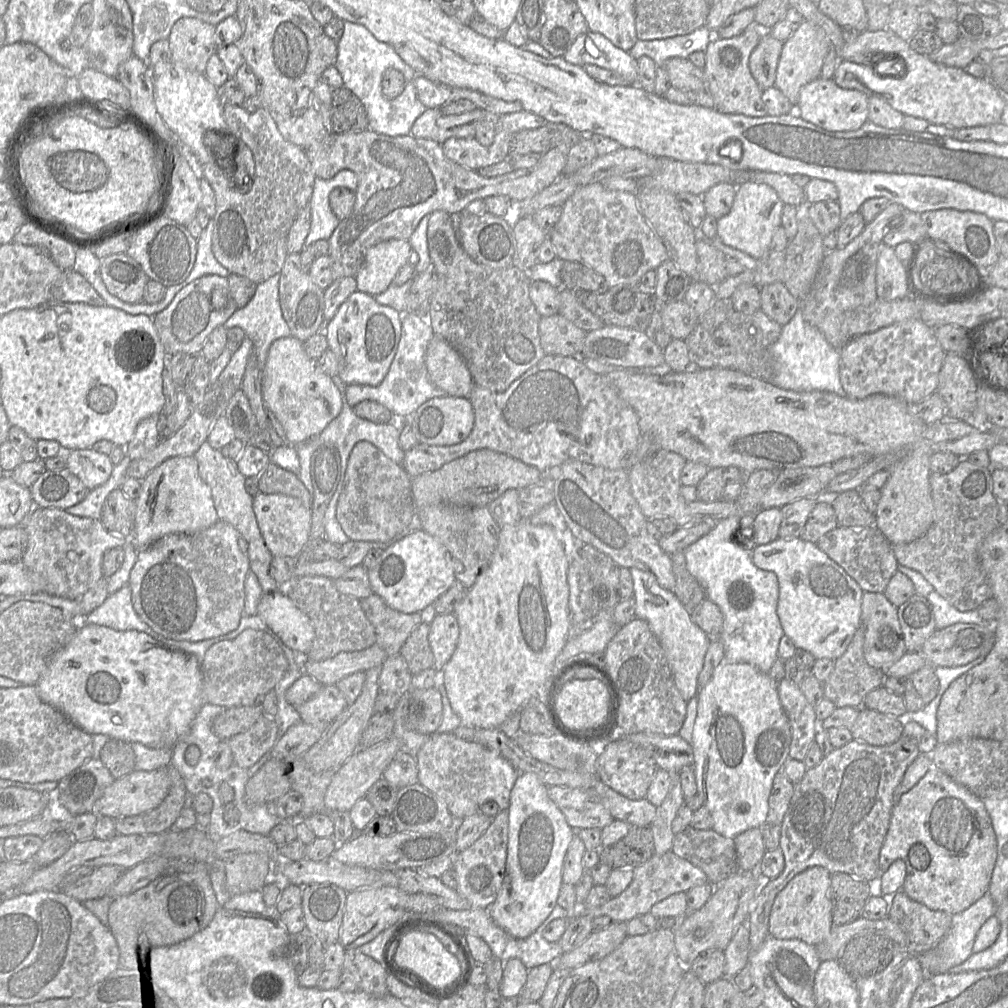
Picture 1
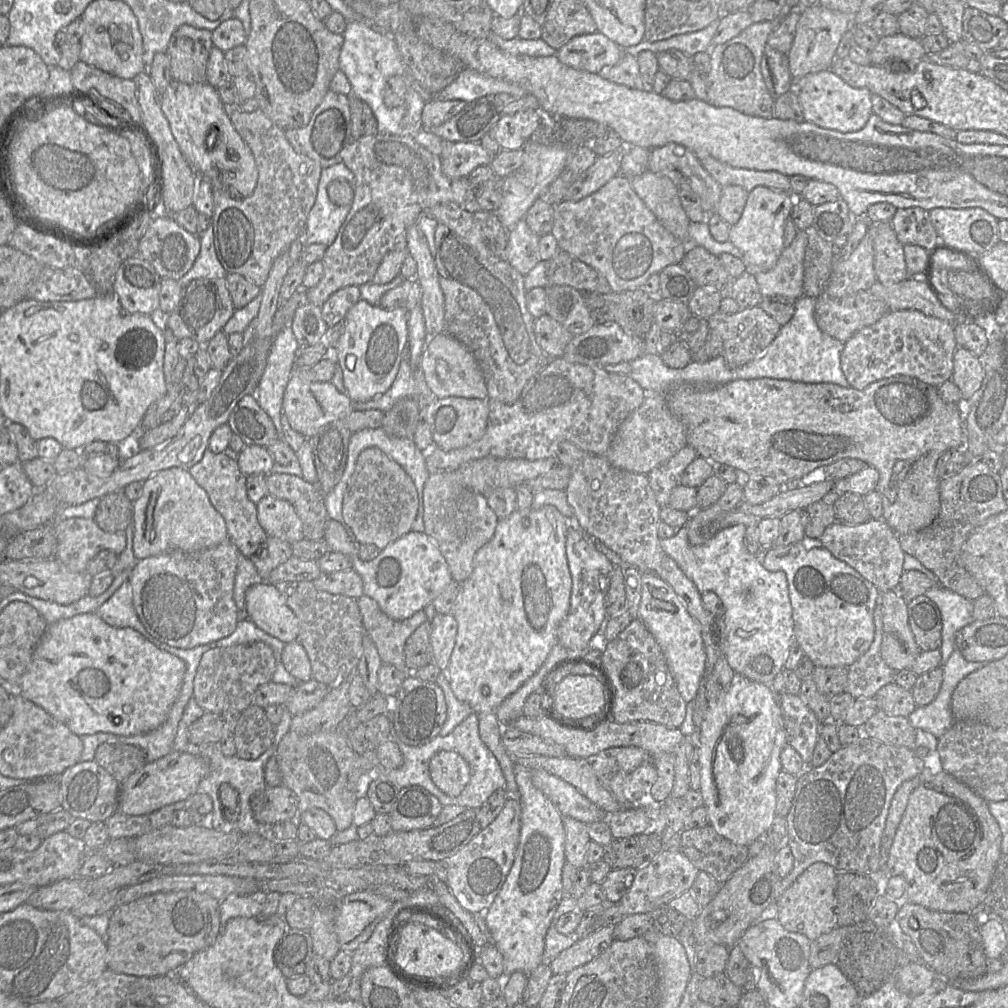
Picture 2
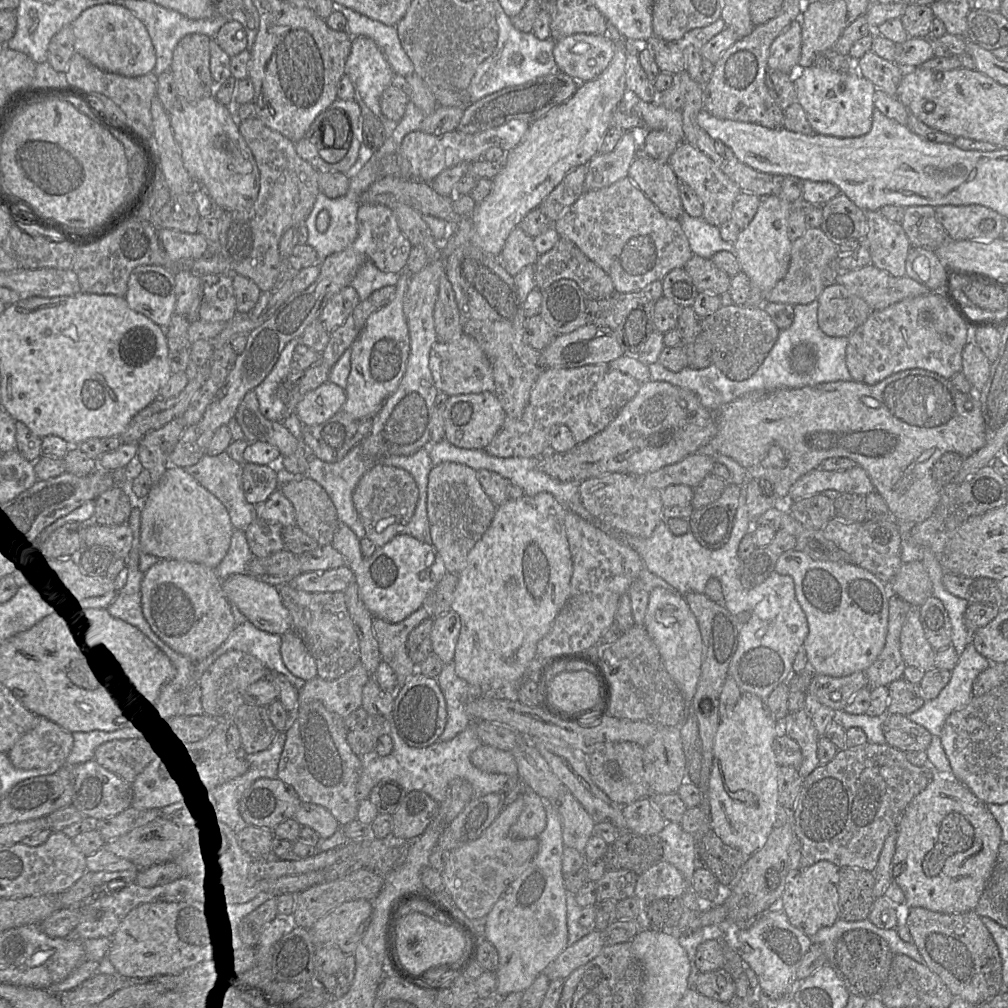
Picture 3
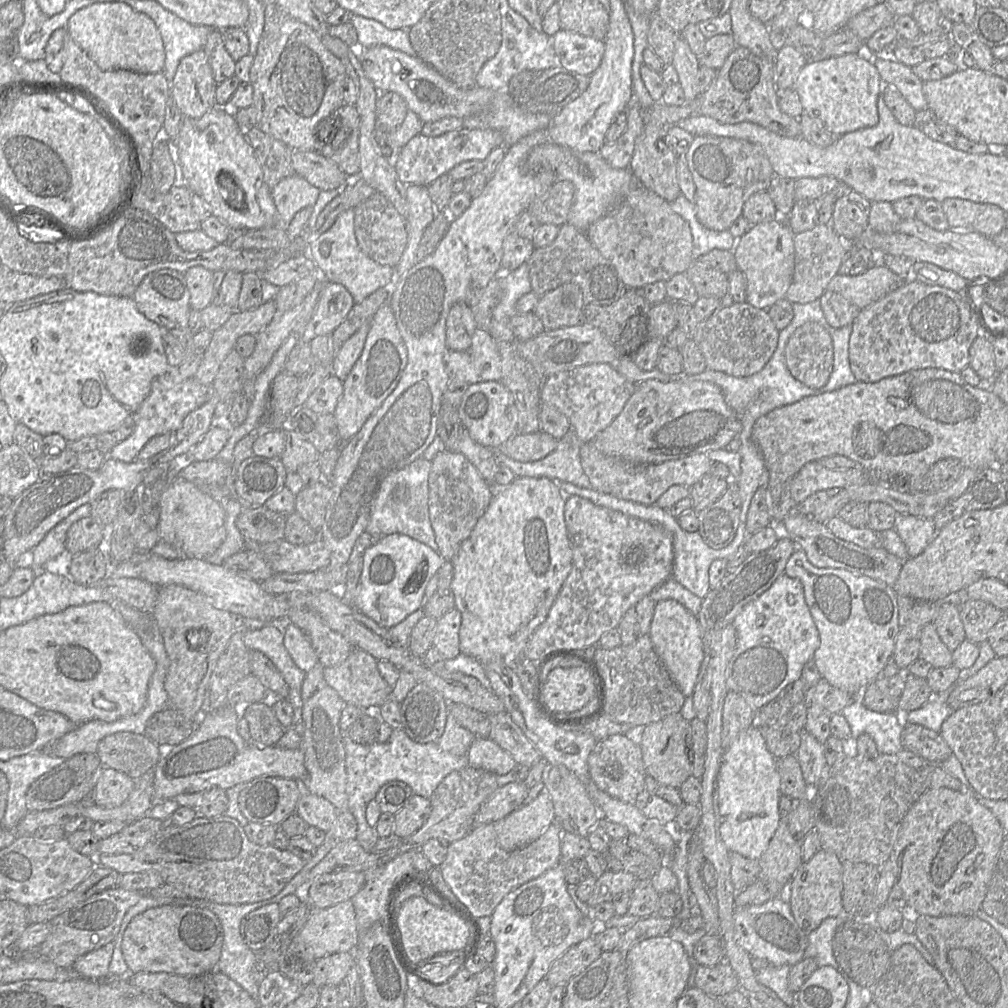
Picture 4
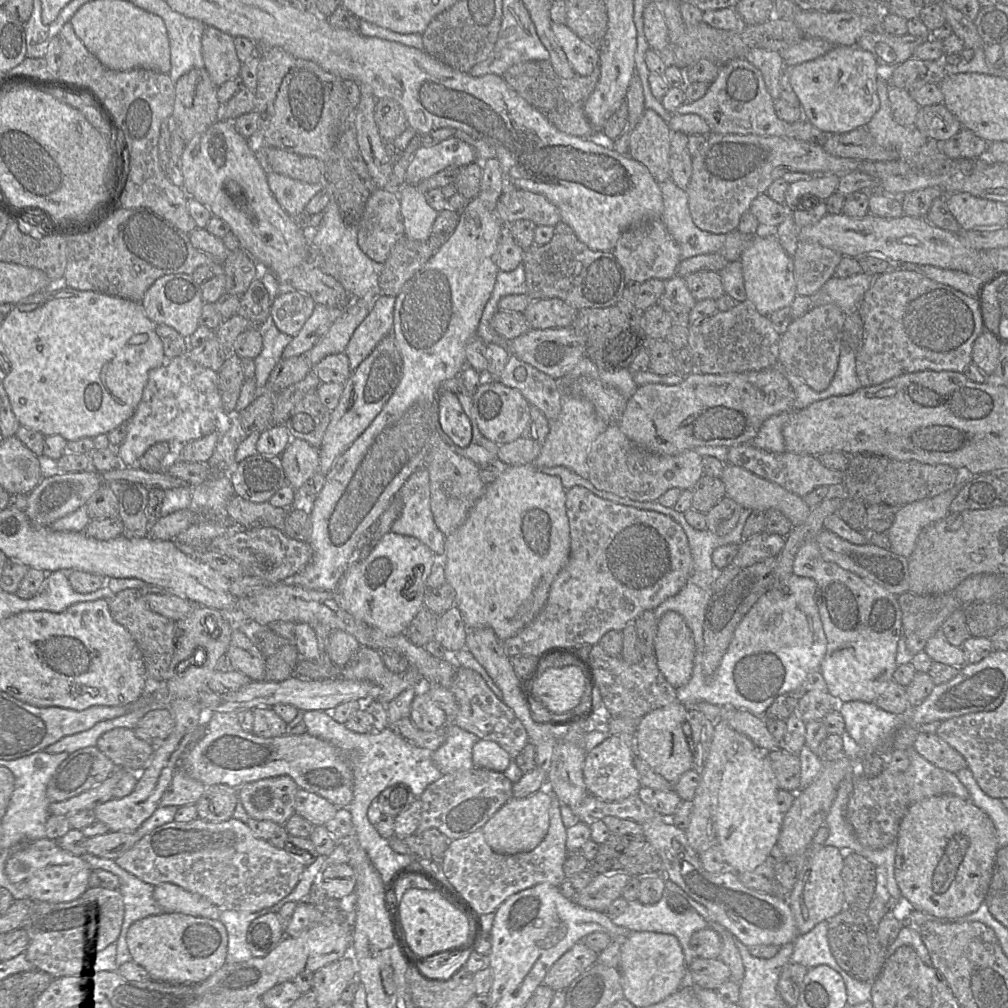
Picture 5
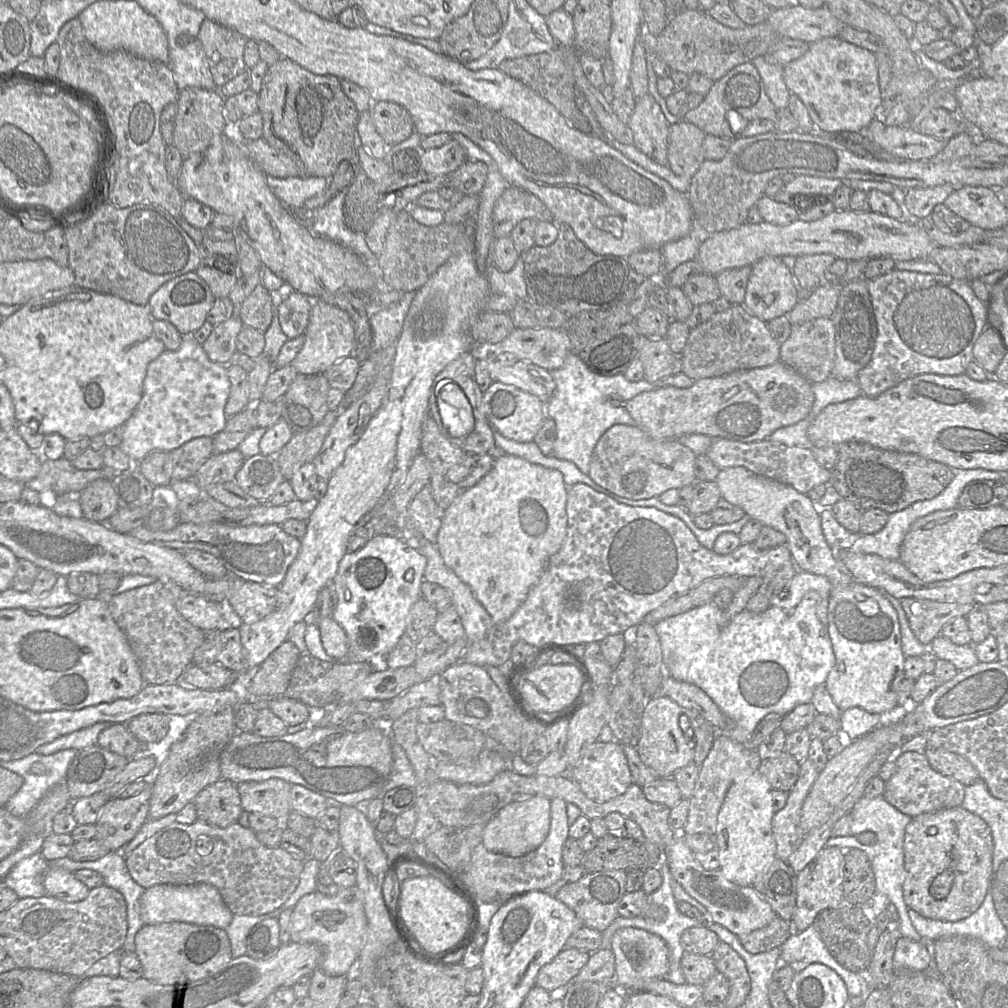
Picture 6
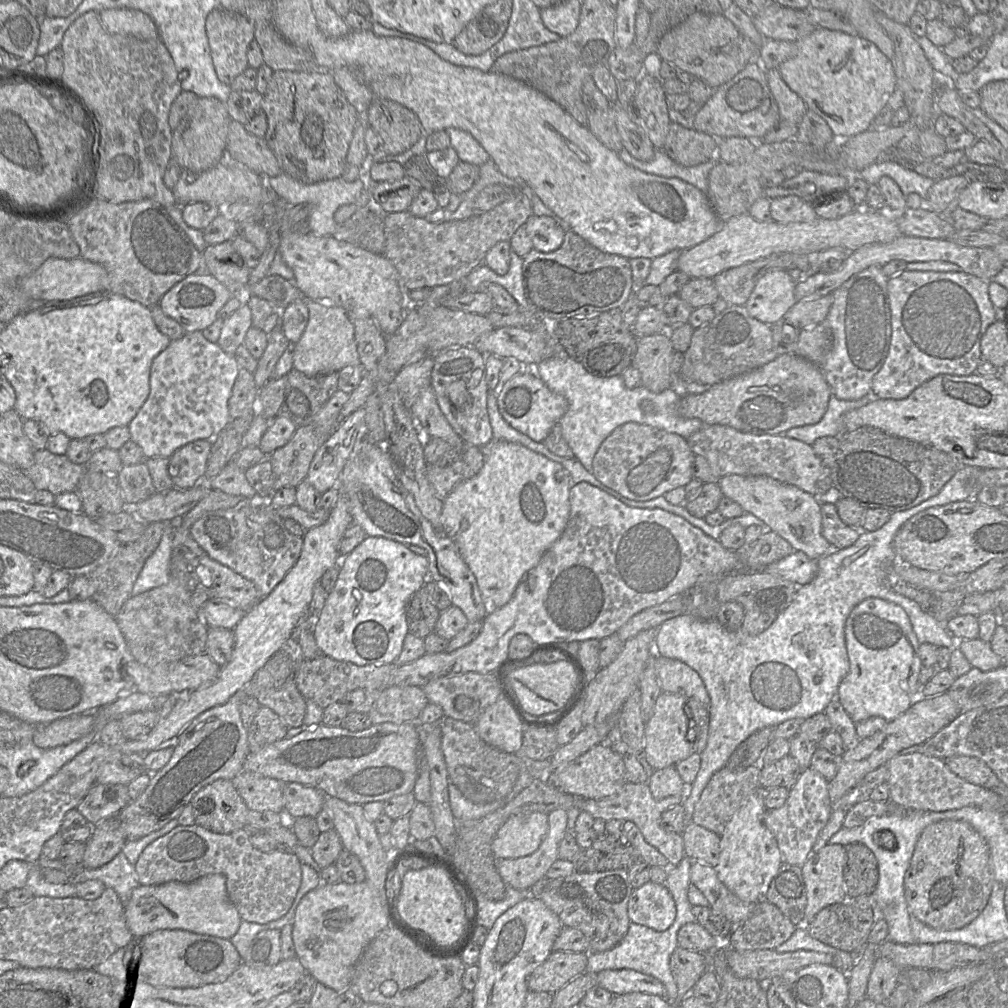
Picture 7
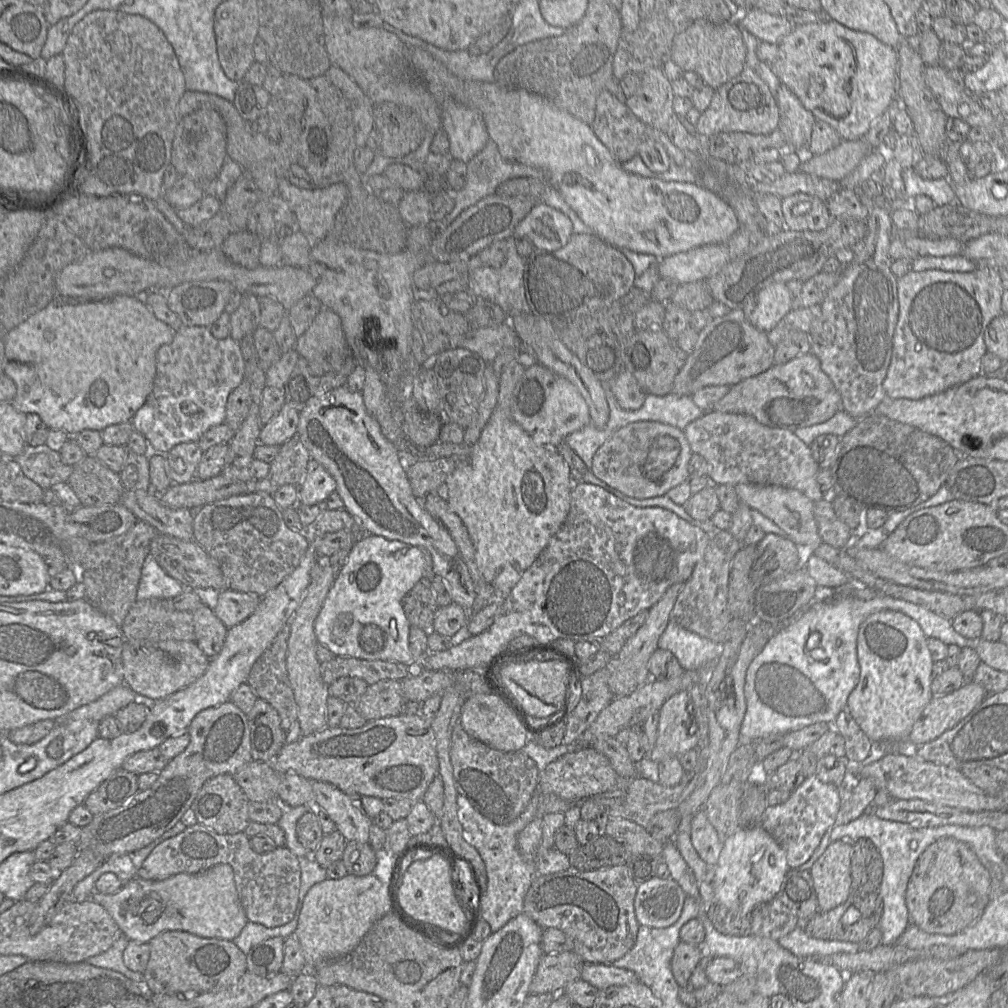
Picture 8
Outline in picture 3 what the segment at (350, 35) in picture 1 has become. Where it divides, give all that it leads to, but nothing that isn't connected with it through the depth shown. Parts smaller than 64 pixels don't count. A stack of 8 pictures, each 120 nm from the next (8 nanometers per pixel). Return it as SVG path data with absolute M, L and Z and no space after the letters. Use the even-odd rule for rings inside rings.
M352 37L350 54L345 64L345 74L350 78L359 100L378 119L385 132L385 139L392 134L397 123L381 112L380 98L395 76L377 44L367 37Z

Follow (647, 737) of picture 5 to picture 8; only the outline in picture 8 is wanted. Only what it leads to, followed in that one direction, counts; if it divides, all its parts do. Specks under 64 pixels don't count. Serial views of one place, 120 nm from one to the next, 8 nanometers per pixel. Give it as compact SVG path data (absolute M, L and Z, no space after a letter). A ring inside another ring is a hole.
M682 690L668 698L659 710L657 739L650 751L655 762L676 756L680 757L691 749L698 749L698 731L690 735L691 720L687 712L689 693Z

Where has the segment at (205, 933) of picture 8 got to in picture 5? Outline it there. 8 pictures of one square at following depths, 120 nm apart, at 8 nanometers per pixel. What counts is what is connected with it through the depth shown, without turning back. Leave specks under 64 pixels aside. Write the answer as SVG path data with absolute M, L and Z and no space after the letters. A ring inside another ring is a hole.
M161 883L154 888L153 897L164 913L182 913L219 920L220 908L205 897L172 884Z

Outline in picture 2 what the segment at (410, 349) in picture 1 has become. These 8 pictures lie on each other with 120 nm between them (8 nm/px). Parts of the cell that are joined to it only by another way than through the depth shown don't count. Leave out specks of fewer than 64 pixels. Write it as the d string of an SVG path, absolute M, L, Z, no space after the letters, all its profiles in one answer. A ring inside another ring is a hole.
M408 342L403 350L397 376L389 390L365 402L352 402L352 410L378 409L385 413L399 400L406 397L418 399L422 406L428 405L437 399L428 387L423 371L414 372L411 368Z

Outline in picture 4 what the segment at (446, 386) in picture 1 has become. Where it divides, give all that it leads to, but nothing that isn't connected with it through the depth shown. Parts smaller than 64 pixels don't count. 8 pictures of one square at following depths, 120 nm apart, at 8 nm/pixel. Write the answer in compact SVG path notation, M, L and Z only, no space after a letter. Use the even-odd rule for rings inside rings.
M476 329L467 350L448 350L444 364L450 379L458 378L469 385L501 379L501 357L496 342L481 329Z

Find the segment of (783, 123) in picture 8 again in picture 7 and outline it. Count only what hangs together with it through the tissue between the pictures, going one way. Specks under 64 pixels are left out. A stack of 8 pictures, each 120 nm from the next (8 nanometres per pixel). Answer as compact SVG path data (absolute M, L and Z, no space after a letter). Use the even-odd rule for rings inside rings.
M778 68L766 70L767 84L779 108L780 119L798 125L808 107L783 81Z

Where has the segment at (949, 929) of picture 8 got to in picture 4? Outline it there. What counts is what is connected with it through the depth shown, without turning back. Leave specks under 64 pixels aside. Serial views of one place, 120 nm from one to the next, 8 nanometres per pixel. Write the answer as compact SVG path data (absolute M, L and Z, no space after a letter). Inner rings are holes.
M929 789L909 808L900 824L889 857L895 884L901 888L905 902L919 915L975 914L981 910L1005 837L1006 833L996 816L973 796L972 790Z

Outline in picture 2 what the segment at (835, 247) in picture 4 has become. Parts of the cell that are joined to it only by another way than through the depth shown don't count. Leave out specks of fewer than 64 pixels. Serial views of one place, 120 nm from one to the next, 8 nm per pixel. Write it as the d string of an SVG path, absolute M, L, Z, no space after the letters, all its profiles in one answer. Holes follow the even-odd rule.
M798 231L793 242L783 249L775 266L768 271L755 274L763 297L782 295L797 300L803 296L807 242L807 231Z

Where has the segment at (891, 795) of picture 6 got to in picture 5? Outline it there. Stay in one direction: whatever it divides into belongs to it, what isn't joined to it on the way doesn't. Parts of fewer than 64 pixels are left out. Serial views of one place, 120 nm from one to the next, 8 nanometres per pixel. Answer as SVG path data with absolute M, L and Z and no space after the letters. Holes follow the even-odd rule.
M913 746L906 750L910 764L904 771L904 776L908 786L910 805L939 795L954 795L970 800L968 790L953 772L933 765L923 758Z

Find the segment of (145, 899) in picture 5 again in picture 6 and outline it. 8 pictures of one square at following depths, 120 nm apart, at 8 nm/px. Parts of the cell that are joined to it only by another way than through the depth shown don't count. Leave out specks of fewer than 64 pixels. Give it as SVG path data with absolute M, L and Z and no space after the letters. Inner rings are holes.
M121 851L110 852L94 861L75 861L67 856L50 863L51 867L58 867L71 873L80 869L94 870L103 877L104 885L114 888L123 895L126 902L128 929L122 952L134 952L135 935L144 926L140 915L140 897L146 889L131 877Z

